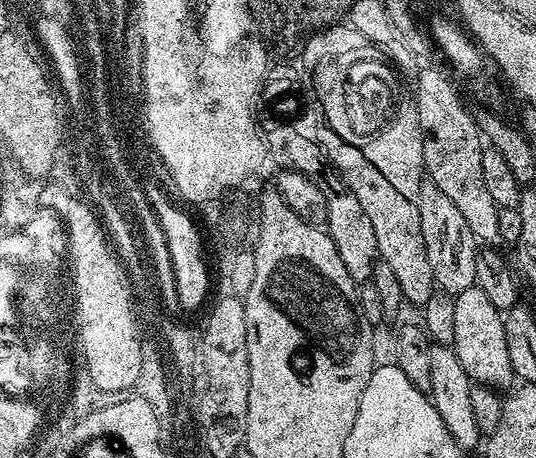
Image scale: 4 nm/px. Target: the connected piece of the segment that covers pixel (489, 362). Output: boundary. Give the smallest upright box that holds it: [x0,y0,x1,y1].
[451,286,514,387]

